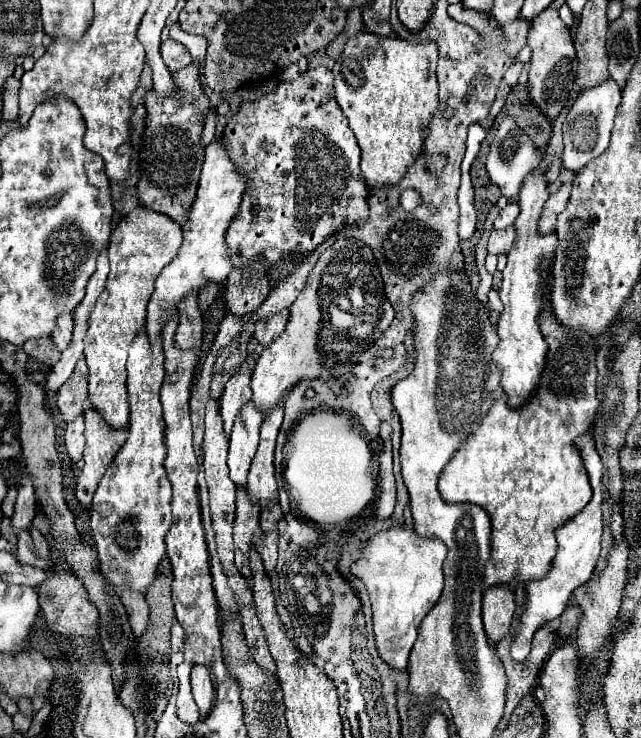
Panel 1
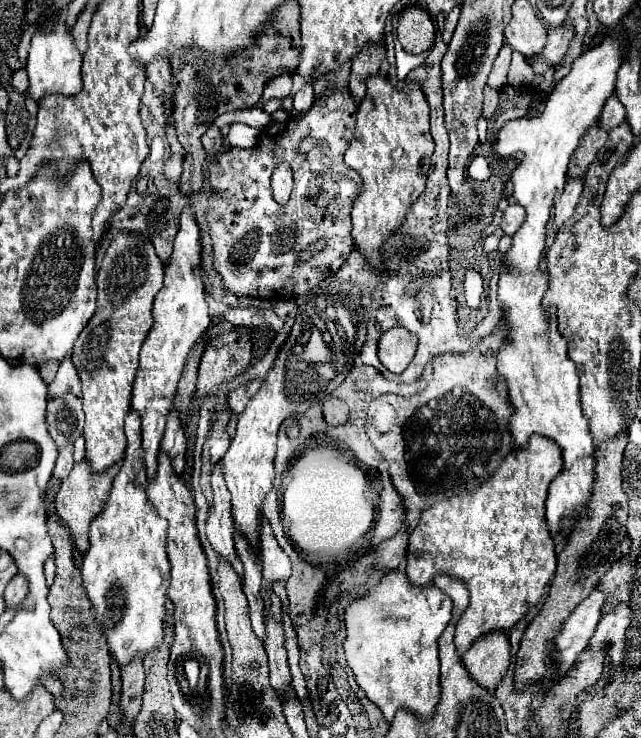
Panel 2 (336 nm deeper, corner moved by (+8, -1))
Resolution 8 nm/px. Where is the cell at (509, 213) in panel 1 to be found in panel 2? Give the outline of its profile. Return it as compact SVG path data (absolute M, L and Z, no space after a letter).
M511 203L505 211L503 211L503 219L501 219L501 229L507 233L507 235L513 235L519 225L523 223L523 217L525 217L525 211L523 207L519 207L517 203Z

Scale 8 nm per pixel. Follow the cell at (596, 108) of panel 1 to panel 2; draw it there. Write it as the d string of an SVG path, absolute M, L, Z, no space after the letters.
M567 179L561 195L555 197L555 215L553 215L555 231L559 231L559 227L573 215L581 189L583 189L583 179L577 179L577 183L571 183L571 179Z

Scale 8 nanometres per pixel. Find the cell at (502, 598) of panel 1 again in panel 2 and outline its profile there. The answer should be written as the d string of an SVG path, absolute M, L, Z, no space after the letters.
M491 631L481 639L471 643L469 651L463 655L463 663L471 677L493 691L497 683L505 677L511 659L511 647L505 631Z

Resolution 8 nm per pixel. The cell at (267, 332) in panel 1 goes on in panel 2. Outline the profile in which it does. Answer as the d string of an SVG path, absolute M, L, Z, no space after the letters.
M253 379L253 381L243 383L237 389L233 389L229 393L229 407L231 407L231 411L233 413L243 413L247 401L257 393L259 387L261 387L261 379Z

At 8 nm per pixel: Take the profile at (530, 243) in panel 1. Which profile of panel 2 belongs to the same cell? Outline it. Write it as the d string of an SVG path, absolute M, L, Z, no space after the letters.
M607 37L601 45L587 49L583 55L579 55L575 59L571 73L555 85L555 89L553 89L555 93L551 93L551 97L545 103L545 111L537 119L527 119L527 121L515 119L515 121L505 123L503 129L499 131L499 133L503 133L503 131L509 133L509 135L505 135L505 145L517 147L523 151L523 159L519 163L519 167L511 173L511 183L513 183L513 197L525 209L527 215L525 215L523 225L519 227L519 233L513 235L511 249L501 259L501 267L505 267L505 271L499 277L497 301L503 311L505 325L507 325L507 343L503 343L503 347L497 353L497 371L499 371L499 377L503 377L507 383L509 403L513 407L509 427L511 427L515 445L525 447L529 437L533 433L539 433L539 435L545 435L545 437L553 439L555 443L559 443L559 447L563 451L563 461L565 461L563 471L561 471L559 479L555 479L551 483L549 497L547 497L547 525L549 525L549 531L555 541L565 539L565 531L563 531L565 521L563 519L571 517L571 519L579 521L579 519L587 517L587 507L589 507L589 501L591 501L591 495L595 489L595 443L593 443L593 435L589 431L589 421L581 413L579 377L577 377L575 363L571 363L571 359L567 357L567 341L559 335L557 327L555 327L555 309L543 307L543 293L547 291L547 271L541 271L541 261L545 257L545 235L547 235L547 223L549 223L549 207L553 205L555 195L563 189L563 183L567 179L569 157L573 155L575 147L579 145L579 139L599 119L605 101L609 99L611 91L615 89L615 75L621 65L621 59L623 59L623 47L615 39Z

